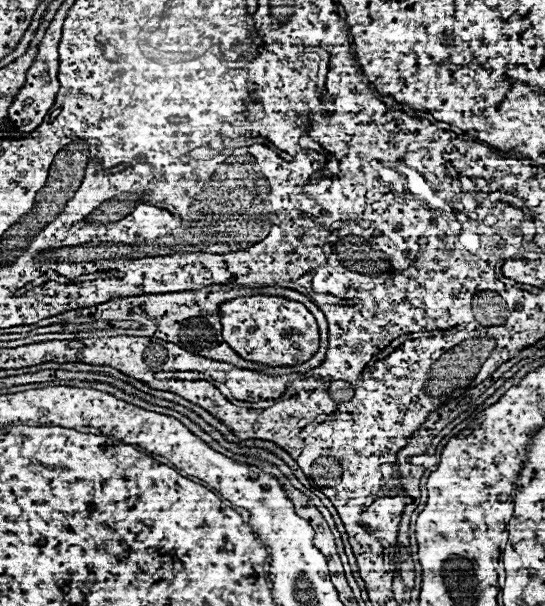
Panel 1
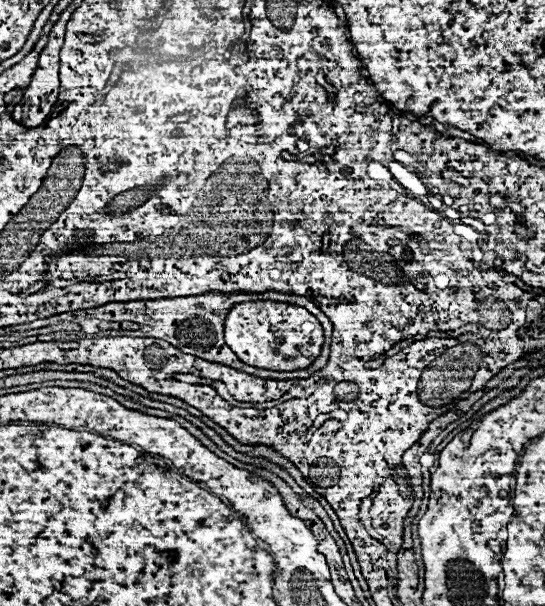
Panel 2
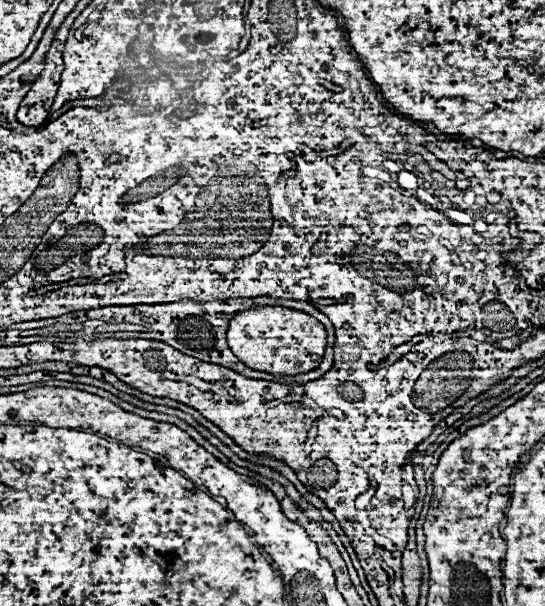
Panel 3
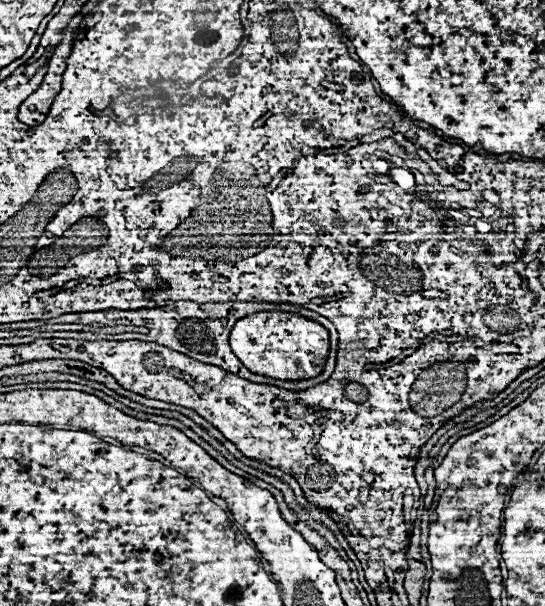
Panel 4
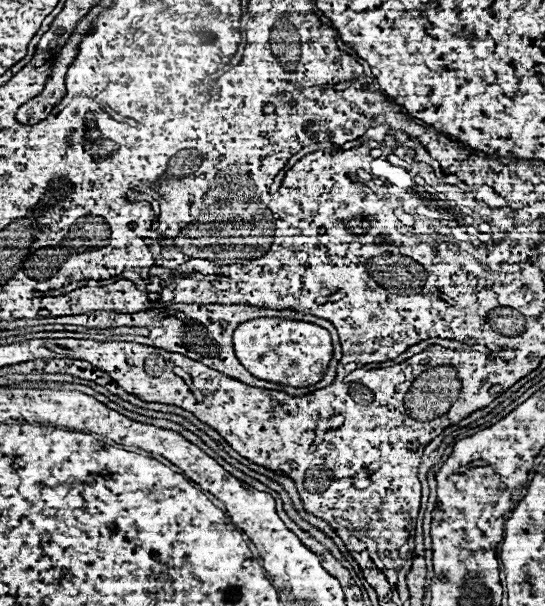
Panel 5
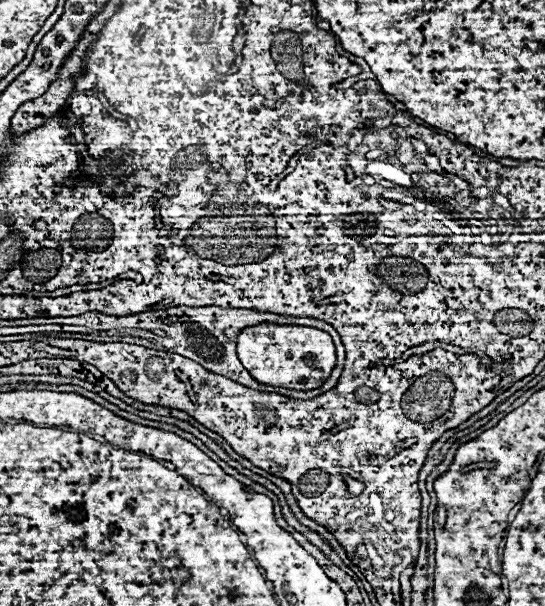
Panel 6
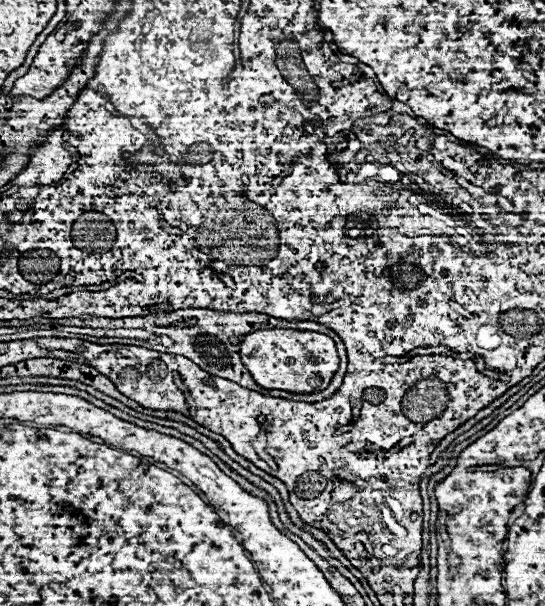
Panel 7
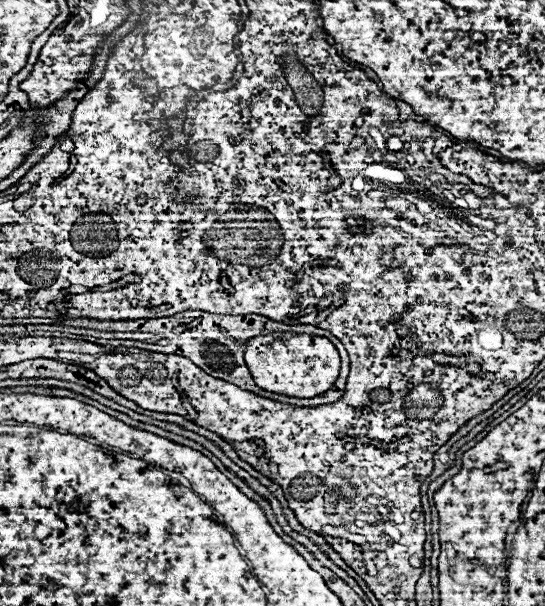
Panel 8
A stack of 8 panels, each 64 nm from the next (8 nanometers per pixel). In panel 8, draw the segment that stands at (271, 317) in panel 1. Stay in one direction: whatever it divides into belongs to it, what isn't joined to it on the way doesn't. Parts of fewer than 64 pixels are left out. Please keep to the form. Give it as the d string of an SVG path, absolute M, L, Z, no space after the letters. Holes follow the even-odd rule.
M274 332L268 336L256 336L248 340L244 360L260 388L292 398L320 396L334 386L340 374L340 354L334 344L328 338L310 334Z

